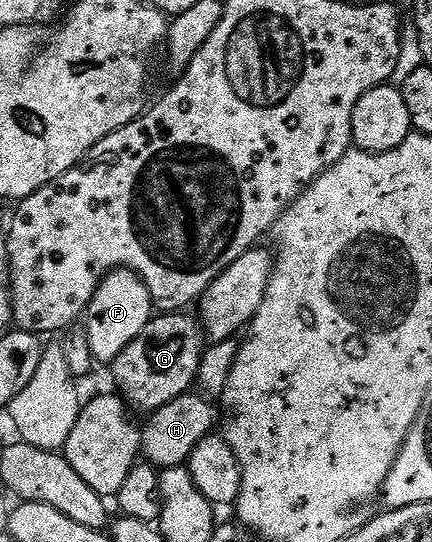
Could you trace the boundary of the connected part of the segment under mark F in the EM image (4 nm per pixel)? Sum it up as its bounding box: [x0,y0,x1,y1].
[86,269,154,363]

